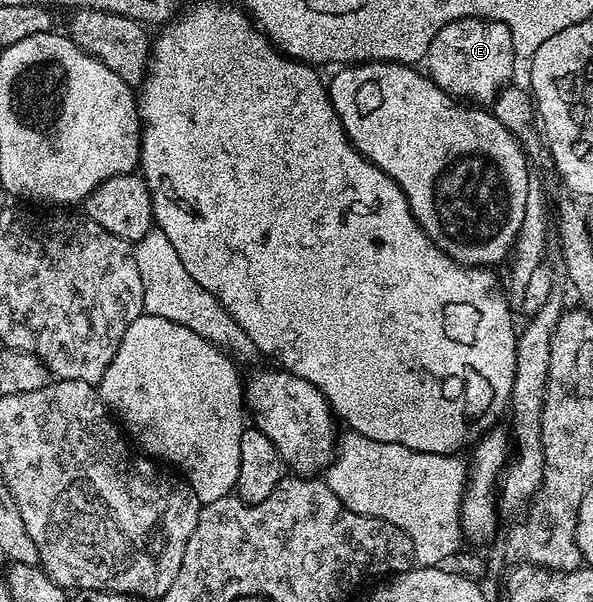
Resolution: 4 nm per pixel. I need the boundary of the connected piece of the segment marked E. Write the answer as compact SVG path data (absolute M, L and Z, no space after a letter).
M460 19L439 29L423 63L429 66L427 74L433 83L454 99L473 105L489 105L512 80L509 78L513 75L513 62L518 59L507 25L496 23L494 19Z

